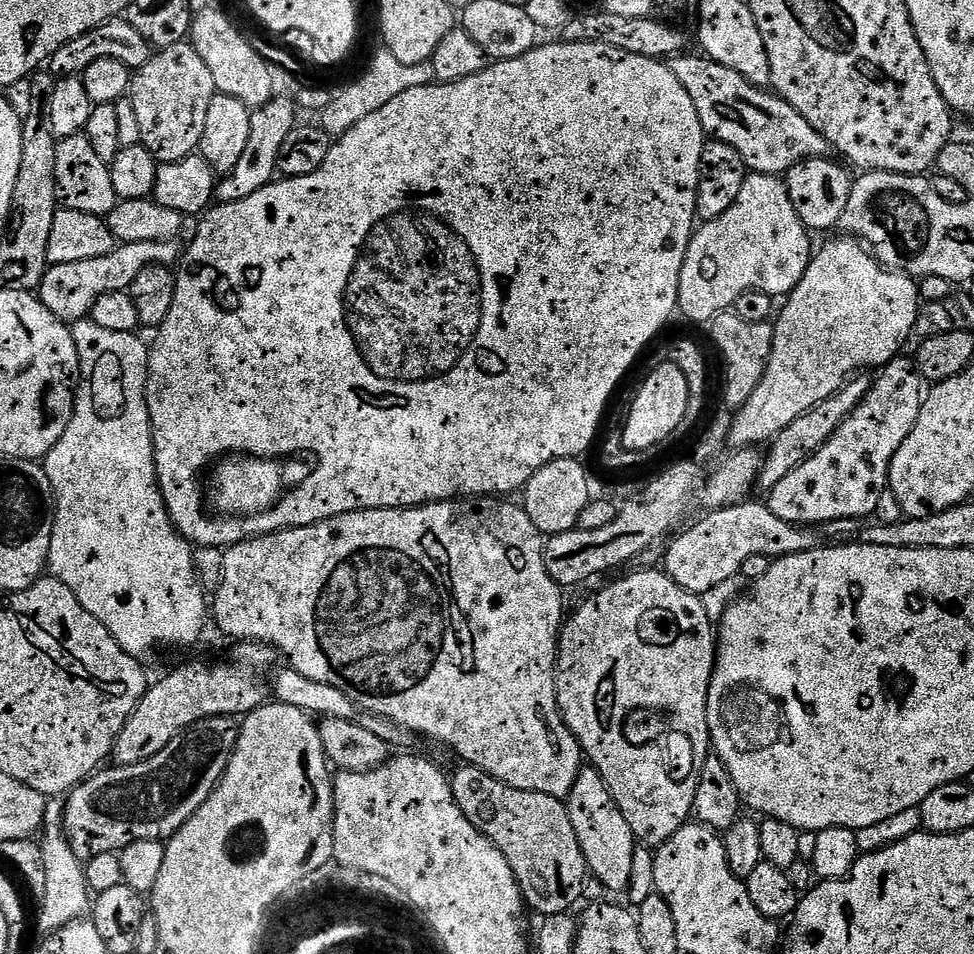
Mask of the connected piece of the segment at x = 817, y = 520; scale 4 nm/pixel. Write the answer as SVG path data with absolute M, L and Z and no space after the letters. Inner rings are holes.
M873 379L862 401L831 438L769 489L769 498L766 498L769 510L799 526L818 526L822 522L872 513L887 491L889 463L914 428L923 404L921 381L916 380Z

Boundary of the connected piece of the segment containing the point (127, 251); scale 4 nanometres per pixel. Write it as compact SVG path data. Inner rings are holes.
M167 240L121 243L108 254L100 258L86 258L86 262L62 262L53 264L45 272L38 295L40 301L60 320L75 322L83 320L89 315L93 302L102 294L111 292L127 292L128 287L142 274L142 270L151 264L167 265L168 261Z

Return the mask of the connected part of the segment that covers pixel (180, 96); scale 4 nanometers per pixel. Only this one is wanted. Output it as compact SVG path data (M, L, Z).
M184 41L157 51L133 73L128 91L138 120L139 137L200 141L208 106L216 93L212 72L193 44Z

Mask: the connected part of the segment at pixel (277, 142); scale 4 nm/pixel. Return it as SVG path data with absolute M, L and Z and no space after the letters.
M273 98L268 104L262 105L251 113L252 121L246 148L242 151L242 156L232 172L227 173L215 185L214 196L219 203L238 202L254 194L254 190L262 190L262 186L272 183L277 175L278 150L282 150L282 142L286 142L286 134L290 134L290 130L297 127L296 114L298 115L296 104L291 99L280 100L280 98Z

